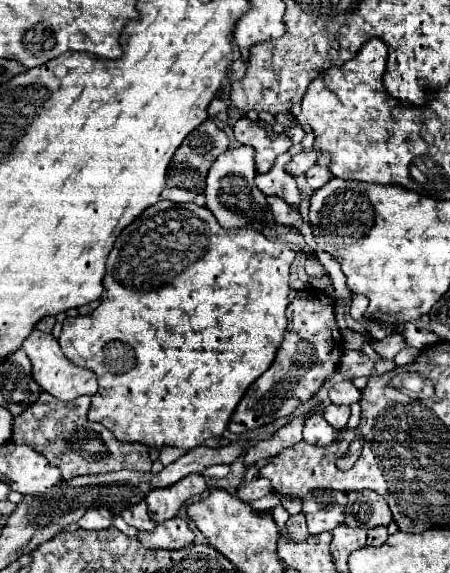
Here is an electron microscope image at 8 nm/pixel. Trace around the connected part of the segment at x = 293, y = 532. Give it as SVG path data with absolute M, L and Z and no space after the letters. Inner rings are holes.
M295 514L287 520L283 532L293 540L293 542L303 542L309 538L309 532L307 532L307 526L305 526L305 516L303 514Z

